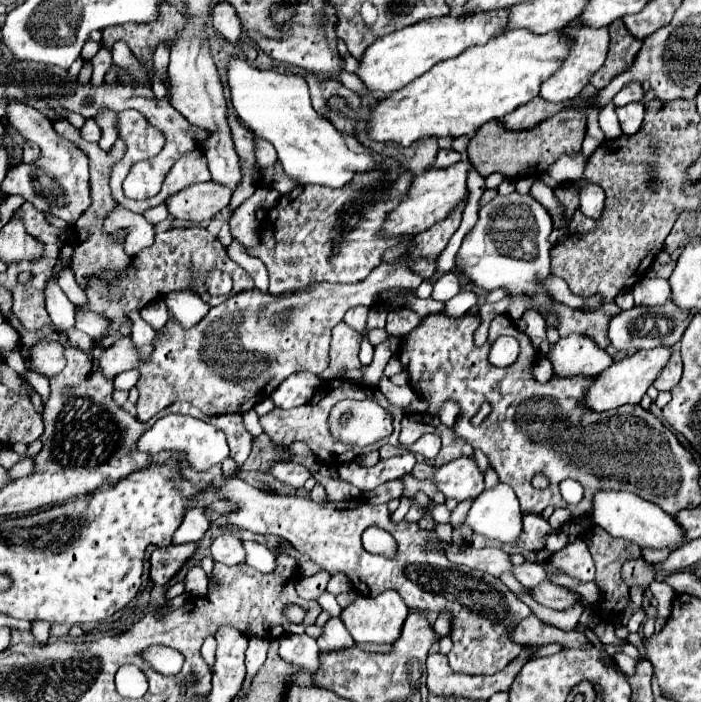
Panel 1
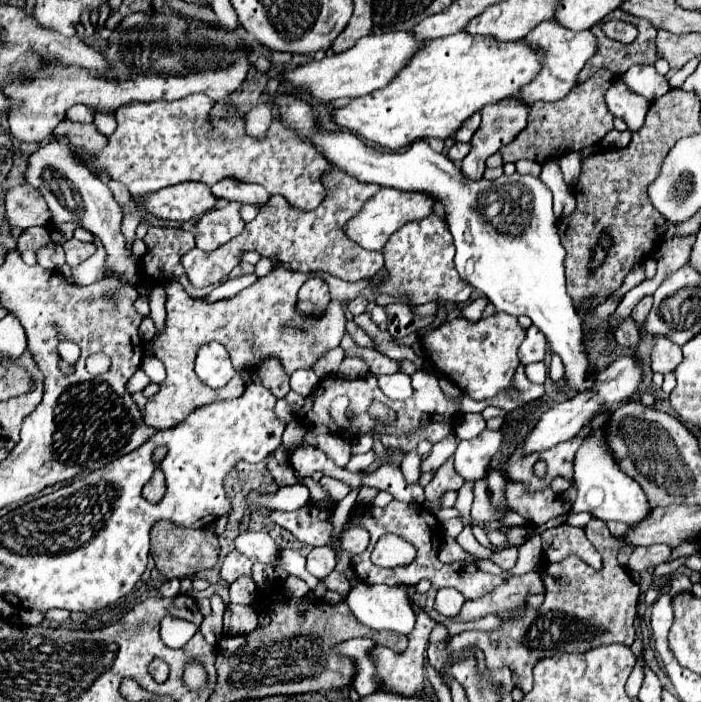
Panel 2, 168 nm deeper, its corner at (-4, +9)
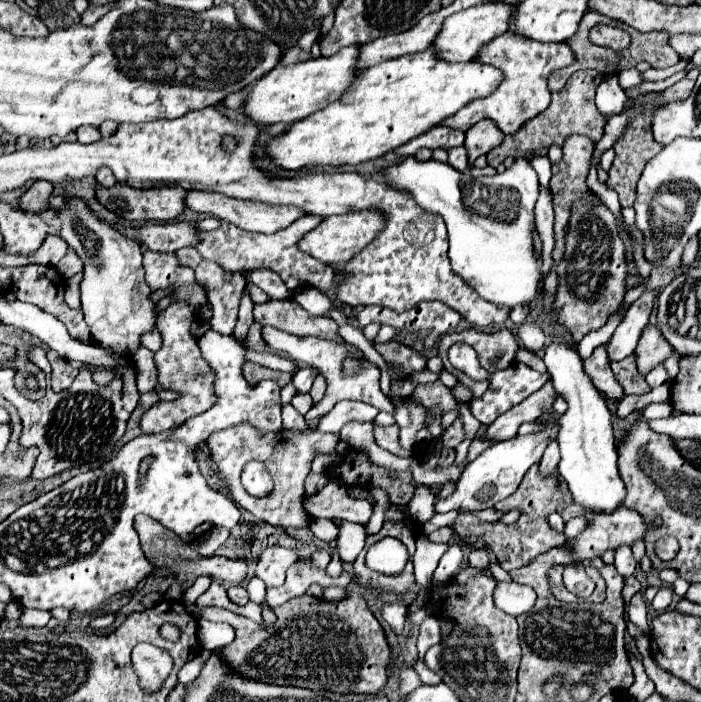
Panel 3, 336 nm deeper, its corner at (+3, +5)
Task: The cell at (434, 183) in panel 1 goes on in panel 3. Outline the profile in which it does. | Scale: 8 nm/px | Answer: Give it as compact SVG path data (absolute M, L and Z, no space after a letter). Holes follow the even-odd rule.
M376 210L370 212L348 212L348 214L340 214L340 216L330 216L324 218L320 226L316 226L314 230L310 230L300 242L298 242L298 250L310 254L312 258L330 264L330 266L342 266L346 264L356 252L360 252L360 248L368 246L370 240L374 240L374 236L384 228L384 216Z

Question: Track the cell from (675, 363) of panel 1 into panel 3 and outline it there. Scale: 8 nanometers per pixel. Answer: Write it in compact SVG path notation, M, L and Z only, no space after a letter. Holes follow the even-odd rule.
M646 326L640 336L640 342L634 350L636 366L638 366L640 374L646 376L656 364L664 362L672 352L674 352L674 348L668 344L668 340L662 336L662 332L656 326Z

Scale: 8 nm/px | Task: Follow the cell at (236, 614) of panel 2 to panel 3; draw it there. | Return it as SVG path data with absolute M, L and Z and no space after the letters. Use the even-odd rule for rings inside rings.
M208 620L198 622L198 642L206 650L220 650L234 640L234 628L230 624L216 624Z

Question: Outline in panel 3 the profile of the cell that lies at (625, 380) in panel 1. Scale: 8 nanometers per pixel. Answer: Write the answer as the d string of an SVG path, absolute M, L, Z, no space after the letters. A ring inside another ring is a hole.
M554 418L550 420L550 426L544 432L538 434L528 434L528 436L514 436L510 440L498 442L494 446L490 446L488 450L484 450L474 462L470 462L460 480L456 482L456 488L450 496L440 498L434 502L434 510L444 514L450 510L468 510L468 512L476 512L476 510L486 510L492 508L496 502L504 500L506 496L510 496L512 492L516 492L516 488L520 486L526 470L540 462L546 446L550 440L556 438L556 426L554 426Z

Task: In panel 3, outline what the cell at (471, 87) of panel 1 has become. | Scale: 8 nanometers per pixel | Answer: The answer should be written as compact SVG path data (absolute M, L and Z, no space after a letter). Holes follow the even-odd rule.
M434 50L402 56L366 68L352 80L340 100L292 124L284 134L272 138L266 156L280 170L300 170L306 166L356 166L384 156L408 140L428 132L444 118L456 114L464 104L484 98L502 80L498 68L476 60L448 64L434 56Z

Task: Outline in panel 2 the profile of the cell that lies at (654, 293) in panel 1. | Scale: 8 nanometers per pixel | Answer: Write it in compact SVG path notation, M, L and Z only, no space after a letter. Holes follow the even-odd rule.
M645 296L645 298L643 298L643 300L633 308L631 318L637 322L637 326L641 326L641 324L643 324L643 320L645 320L645 316L647 316L647 312L649 312L651 304L653 304L653 296Z

